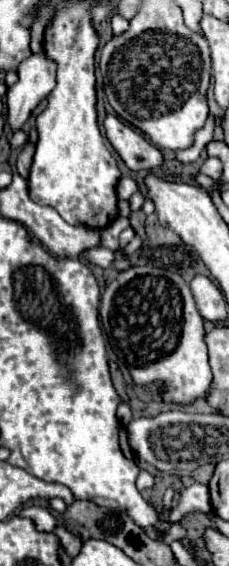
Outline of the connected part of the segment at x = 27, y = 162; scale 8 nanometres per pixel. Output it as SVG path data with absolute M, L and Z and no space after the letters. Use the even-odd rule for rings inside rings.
M29 139L29 141L25 143L25 147L21 149L19 157L17 157L17 173L19 173L21 177L25 177L25 179L29 177L29 167L31 167L33 155L35 155L35 141Z

